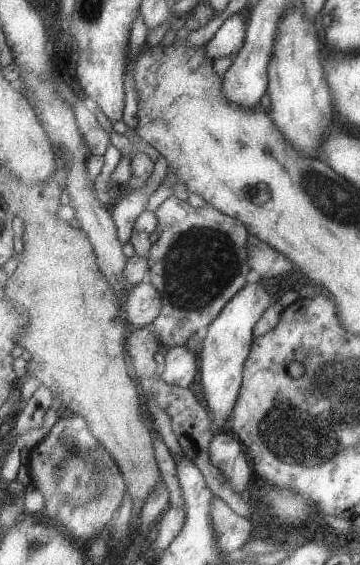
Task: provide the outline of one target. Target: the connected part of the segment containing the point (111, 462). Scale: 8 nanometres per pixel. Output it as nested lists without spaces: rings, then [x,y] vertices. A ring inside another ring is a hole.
[[[72,415],[70,418],[58,419],[45,439],[29,451],[23,463],[25,469],[30,469],[32,482],[36,482],[39,491],[44,496],[45,503],[41,512],[60,527],[64,527],[65,531],[79,544],[84,541],[90,543],[96,536],[109,531],[108,525],[114,521],[114,513],[126,497],[127,479],[113,455],[92,433],[85,417]]]

